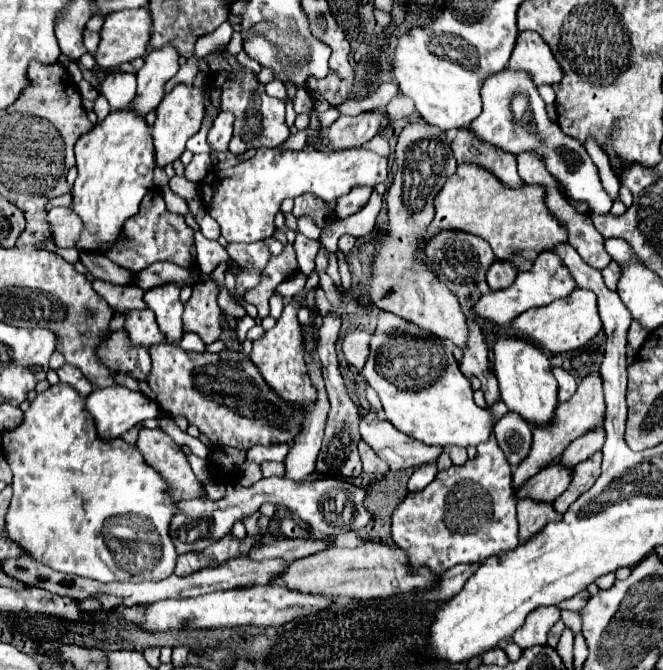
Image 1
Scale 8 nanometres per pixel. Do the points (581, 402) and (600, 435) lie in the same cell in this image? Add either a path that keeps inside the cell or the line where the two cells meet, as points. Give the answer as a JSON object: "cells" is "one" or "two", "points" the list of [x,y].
{"cells":"two","points":[[558,462],[562,452],[576,438],[579,438],[597,425],[603,425]]}

